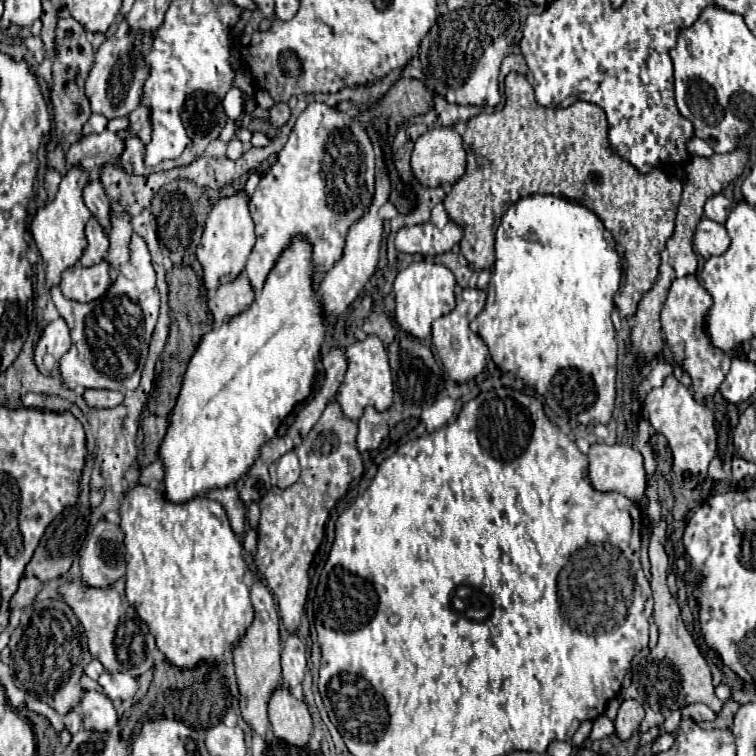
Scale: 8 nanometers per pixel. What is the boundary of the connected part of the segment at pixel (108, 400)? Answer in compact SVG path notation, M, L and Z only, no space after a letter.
M88 388L84 392L84 400L86 400L88 406L94 406L94 408L112 408L112 406L118 406L124 400L124 394L116 392L116 390Z

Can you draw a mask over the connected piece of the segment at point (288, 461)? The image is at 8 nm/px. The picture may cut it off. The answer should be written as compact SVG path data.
M288 452L284 456L280 456L272 466L272 482L280 488L288 488L292 486L298 476L300 476L300 464L298 464L298 458L294 452Z

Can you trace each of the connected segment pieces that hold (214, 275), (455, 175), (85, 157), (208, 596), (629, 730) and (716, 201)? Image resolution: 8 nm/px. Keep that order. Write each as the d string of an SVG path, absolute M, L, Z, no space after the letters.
M242 190L232 198L218 200L212 206L208 220L206 220L206 226L204 226L202 242L196 250L198 262L202 266L202 282L204 282L204 288L208 292L214 292L220 284L232 282L242 274L246 260L254 248L254 240L256 240L254 222L252 222L250 212L248 212L246 194Z
M452 126L434 128L418 138L418 142L412 150L412 174L422 186L426 186L426 188L452 186L454 182L458 182L462 178L464 170L466 170L466 150L462 146L460 134Z
M104 130L100 134L90 134L74 142L66 150L66 164L68 168L80 168L88 174L96 174L100 166L114 160L122 148L124 142L118 138L118 134Z
M136 486L132 490L126 492L122 506L120 506L120 528L124 532L124 546L126 546L126 598L130 602L130 606L136 608L138 616L148 624L152 636L156 638L156 646L158 650L166 656L166 660L180 670L188 670L194 668L198 664L214 664L220 666L222 664L222 654L226 650L234 650L234 646L240 642L240 638L246 634L246 630L250 628L252 620L254 620L254 608L250 602L250 592L248 586L244 584L244 574L246 574L246 560L242 556L242 544L238 542L238 538L234 536L228 518L224 514L224 508L218 502L212 502L206 496L196 496L190 502L184 504L172 504L168 502L158 488L148 488L148 486Z
M630 698L624 700L622 706L620 706L620 710L618 710L618 716L614 720L618 738L628 740L636 732L636 728L640 726L642 720L644 720L644 708L642 708L642 704L636 702L636 700L630 700Z
M716 194L716 196L708 198L708 202L704 206L704 216L718 224L724 224L730 212L732 212L732 204L724 198L724 194Z

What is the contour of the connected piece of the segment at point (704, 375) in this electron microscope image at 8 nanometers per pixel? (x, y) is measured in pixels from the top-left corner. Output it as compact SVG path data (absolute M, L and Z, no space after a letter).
M684 276L672 280L666 304L660 314L662 334L668 350L672 352L672 356L682 356L682 368L692 378L692 392L696 400L704 400L706 396L716 394L730 370L730 358L726 354L720 354L720 350L712 350L708 334L704 334L704 314L708 312L708 306L712 306L712 298L708 298L708 292L700 286L698 278Z

